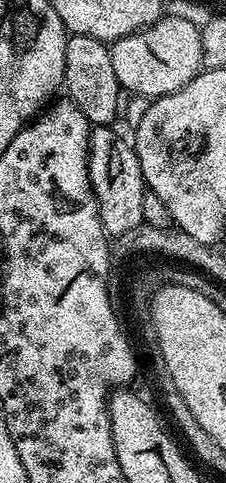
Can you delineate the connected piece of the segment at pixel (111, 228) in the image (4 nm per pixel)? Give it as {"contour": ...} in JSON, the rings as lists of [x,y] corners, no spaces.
{"contour":[[[92,127],[87,151],[89,178],[97,198],[99,217],[108,237],[118,238],[143,225],[142,207],[148,190],[134,147],[114,132],[114,127]]]}

